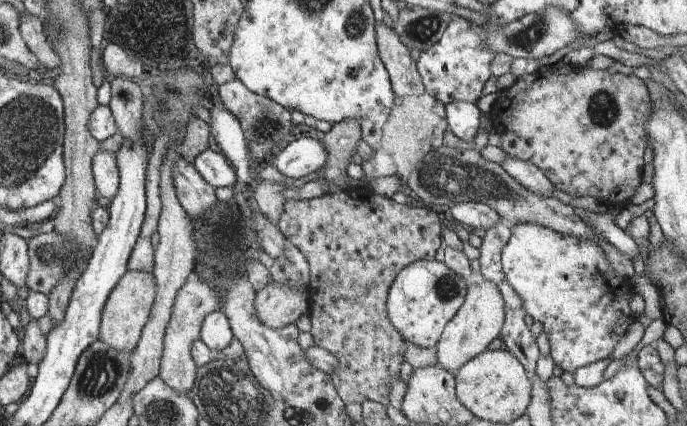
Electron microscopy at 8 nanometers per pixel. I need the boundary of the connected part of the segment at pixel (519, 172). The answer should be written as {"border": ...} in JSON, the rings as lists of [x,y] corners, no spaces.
{"border":[[[508,155],[508,158],[502,162],[502,168],[512,177],[516,182],[520,182],[526,190],[538,194],[538,196],[544,196],[544,198],[550,198],[553,195],[554,184],[542,172],[541,168],[530,164],[530,162],[524,162],[520,158],[512,158]]]}

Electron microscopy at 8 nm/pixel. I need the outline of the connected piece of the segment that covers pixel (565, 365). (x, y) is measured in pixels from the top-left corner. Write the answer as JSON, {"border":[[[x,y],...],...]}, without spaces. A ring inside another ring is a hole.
{"border":[[[524,222],[514,226],[514,232],[503,248],[502,262],[507,280],[522,299],[526,313],[543,324],[549,354],[558,368],[573,373],[580,367],[611,356],[613,347],[624,336],[633,318],[629,303],[635,292],[627,278],[616,276],[598,242],[568,234],[564,236],[536,222]]]}

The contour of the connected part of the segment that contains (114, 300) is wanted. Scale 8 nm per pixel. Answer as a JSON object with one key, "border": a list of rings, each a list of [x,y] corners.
{"border":[[[130,271],[122,276],[118,282],[117,288],[112,290],[101,317],[99,339],[105,344],[110,345],[117,350],[126,350],[133,352],[141,341],[142,332],[150,320],[150,314],[153,311],[153,305],[157,299],[157,282],[152,271]]]}

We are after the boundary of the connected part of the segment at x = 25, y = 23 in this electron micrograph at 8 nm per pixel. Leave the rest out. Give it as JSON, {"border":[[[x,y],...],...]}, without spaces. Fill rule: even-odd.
{"border":[[[29,13],[24,17],[21,16],[20,33],[27,48],[40,61],[42,67],[54,70],[60,65],[59,55],[53,50],[48,38],[46,38],[40,17],[34,17]]]}

